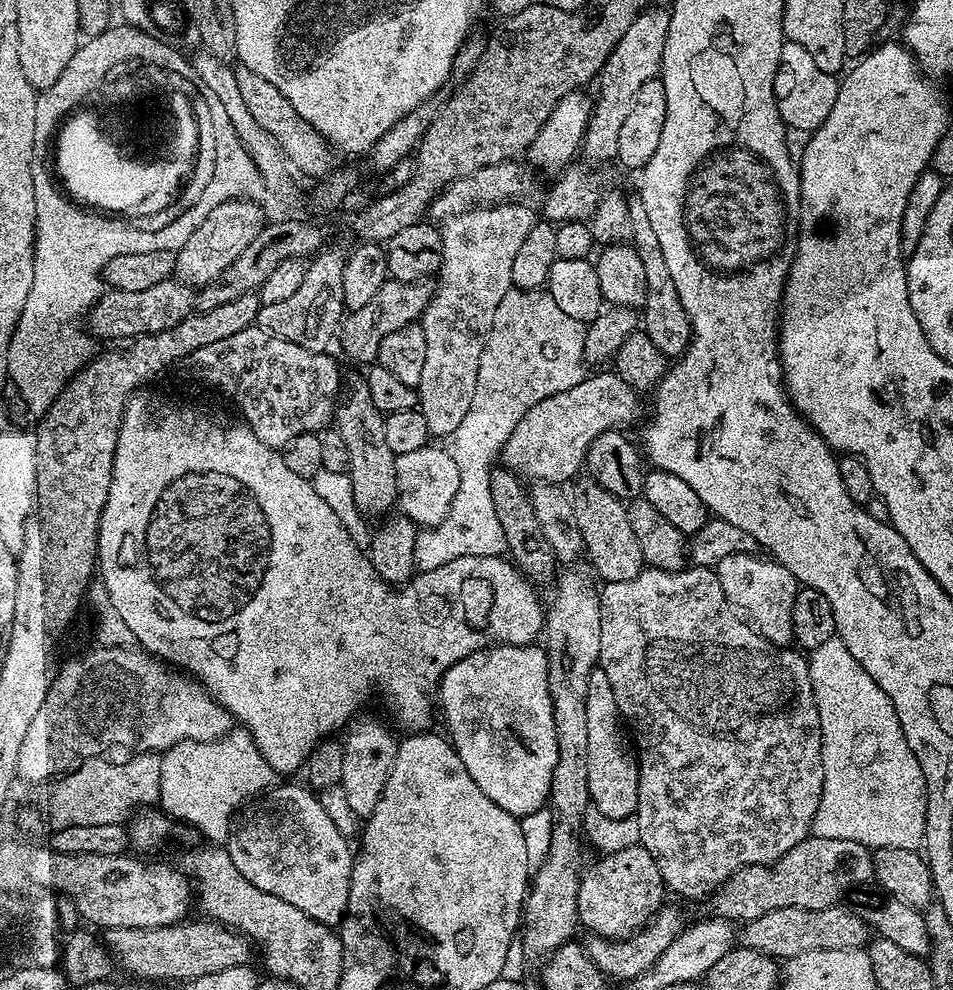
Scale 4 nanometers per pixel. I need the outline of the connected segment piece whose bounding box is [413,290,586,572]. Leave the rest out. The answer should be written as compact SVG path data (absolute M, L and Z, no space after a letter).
M513 290L506 294L506 298L502 298L502 302L498 302L488 341L480 355L474 402L470 402L466 418L462 418L462 424L450 437L454 466L458 466L458 494L454 494L448 517L441 524L417 531L413 565L419 571L433 572L438 566L454 562L454 558L504 556L507 553L506 534L502 534L498 514L494 514L494 498L490 498L490 474L498 457L503 453L506 438L510 436L514 426L518 426L526 412L538 402L542 402L542 398L550 398L562 390L570 390L570 386L578 386L578 382L584 380L585 331L585 325L570 318L570 314L564 313L547 290Z

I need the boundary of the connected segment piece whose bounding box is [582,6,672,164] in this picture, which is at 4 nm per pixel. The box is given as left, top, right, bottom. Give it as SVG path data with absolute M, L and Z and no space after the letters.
M649 6L630 22L626 34L614 46L600 68L598 85L600 93L594 96L592 115L588 118L588 128L584 132L582 156L596 164L616 160L618 150L618 133L622 131L624 119L628 117L630 106L642 86L642 82L655 80L660 76L662 54L666 50L666 38L670 34L671 11L667 7Z

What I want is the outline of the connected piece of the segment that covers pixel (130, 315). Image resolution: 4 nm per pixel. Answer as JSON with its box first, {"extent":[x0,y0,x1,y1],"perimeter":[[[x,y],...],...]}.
{"extent":[86,278,196,342],"perimeter":[[[175,278],[158,282],[158,286],[150,286],[150,290],[113,288],[105,291],[103,296],[96,299],[96,305],[88,309],[86,328],[97,341],[131,342],[137,336],[153,336],[162,330],[178,326],[178,322],[192,315],[195,306],[196,292],[192,285],[184,284]]]}

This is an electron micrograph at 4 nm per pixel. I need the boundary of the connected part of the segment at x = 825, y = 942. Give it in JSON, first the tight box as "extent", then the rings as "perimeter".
{"extent":[738,906,870,962],"perimeter":[[[837,906],[826,910],[770,910],[770,914],[762,914],[762,918],[754,918],[743,925],[738,936],[739,943],[745,948],[753,948],[764,952],[780,962],[787,962],[798,954],[806,954],[810,950],[850,950],[851,948],[864,948],[870,940],[868,924],[858,914],[852,912],[851,907]]]}

